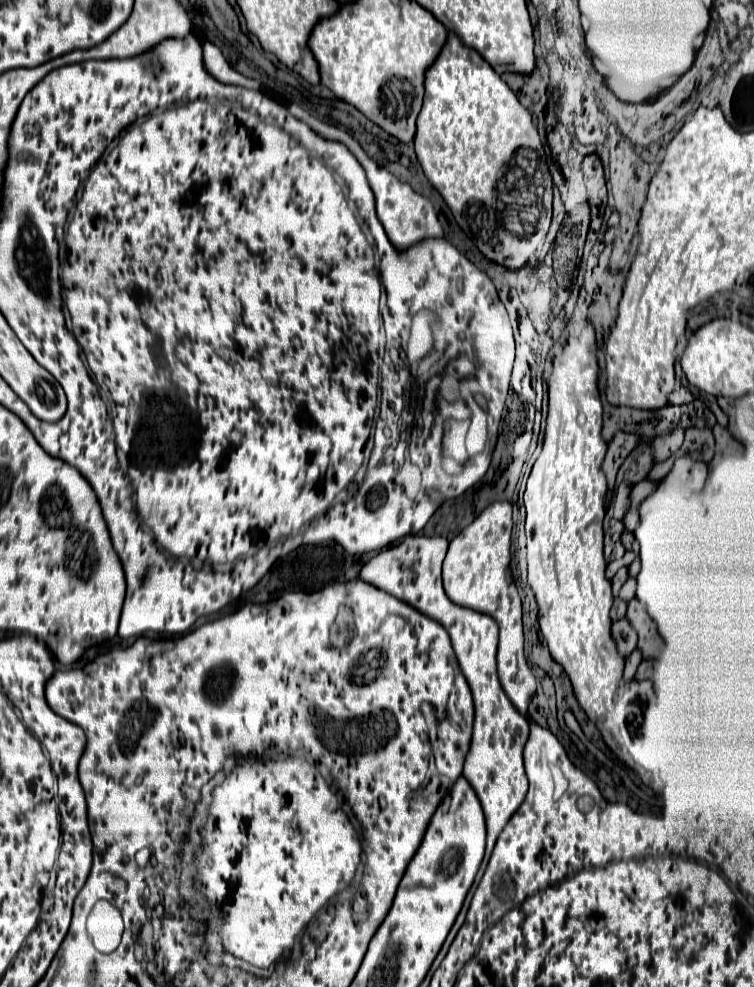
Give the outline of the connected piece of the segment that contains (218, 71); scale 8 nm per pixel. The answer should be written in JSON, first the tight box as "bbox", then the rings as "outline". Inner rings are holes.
{"bbox":[203,43,257,89],"outline":[[[205,43],[203,45],[203,65],[205,69],[211,73],[213,79],[225,83],[225,85],[241,85],[245,89],[257,89],[257,81],[255,79],[247,79],[243,77],[241,73],[237,73],[223,57],[223,53],[211,45],[211,43]]]}

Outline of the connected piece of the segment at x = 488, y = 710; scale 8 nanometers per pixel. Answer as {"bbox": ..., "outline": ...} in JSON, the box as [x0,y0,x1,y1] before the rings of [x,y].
{"bbox":[361,535,529,863],"outline":[[[409,535],[405,537],[399,545],[393,545],[381,553],[377,553],[375,557],[371,557],[367,561],[367,565],[363,565],[361,569],[361,579],[387,591],[389,595],[395,595],[397,599],[409,603],[411,607],[415,607],[417,611],[425,613],[427,617],[433,617],[435,621],[439,621],[453,643],[459,667],[473,691],[473,701],[475,701],[475,725],[473,725],[473,741],[471,741],[471,749],[467,753],[467,761],[465,761],[465,769],[463,769],[463,777],[469,781],[469,785],[475,789],[483,813],[485,813],[485,821],[487,821],[487,851],[485,851],[485,861],[487,863],[493,845],[499,837],[499,833],[503,831],[503,827],[507,825],[507,821],[511,819],[511,815],[519,809],[519,805],[523,803],[525,795],[527,795],[529,782],[525,769],[523,769],[523,747],[525,741],[529,737],[529,721],[513,707],[513,703],[505,697],[505,691],[501,689],[499,677],[497,677],[497,645],[499,645],[499,629],[495,619],[491,619],[489,615],[477,613],[473,609],[467,607],[459,607],[455,603],[449,601],[449,597],[443,591],[443,583],[441,583],[441,563],[447,555],[447,547],[449,547],[449,539],[445,537],[425,537],[425,535]]]}

